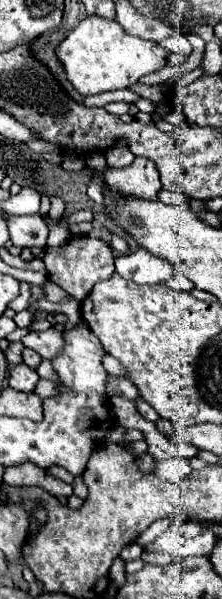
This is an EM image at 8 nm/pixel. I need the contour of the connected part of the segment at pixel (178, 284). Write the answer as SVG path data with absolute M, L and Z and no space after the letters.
M172 276L172 280L166 280L164 284L170 286L172 290L182 290L182 292L192 290L192 282L188 278L184 278L184 276Z

